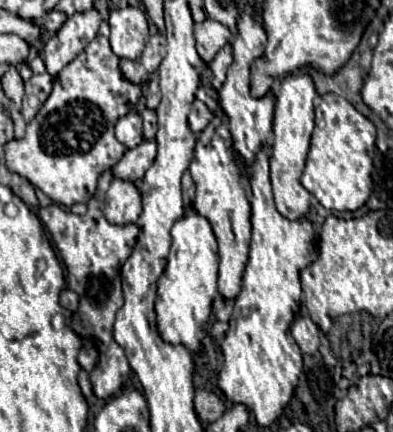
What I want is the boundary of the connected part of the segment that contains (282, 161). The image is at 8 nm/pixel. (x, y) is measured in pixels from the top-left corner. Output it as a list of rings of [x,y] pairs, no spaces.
[[[290,74],[282,80],[276,108],[274,108],[274,142],[270,156],[270,180],[274,190],[276,208],[282,216],[290,220],[298,220],[308,214],[310,208],[310,192],[300,184],[300,176],[304,170],[304,162],[308,156],[310,136],[314,130],[314,98],[316,88],[310,74]]]

